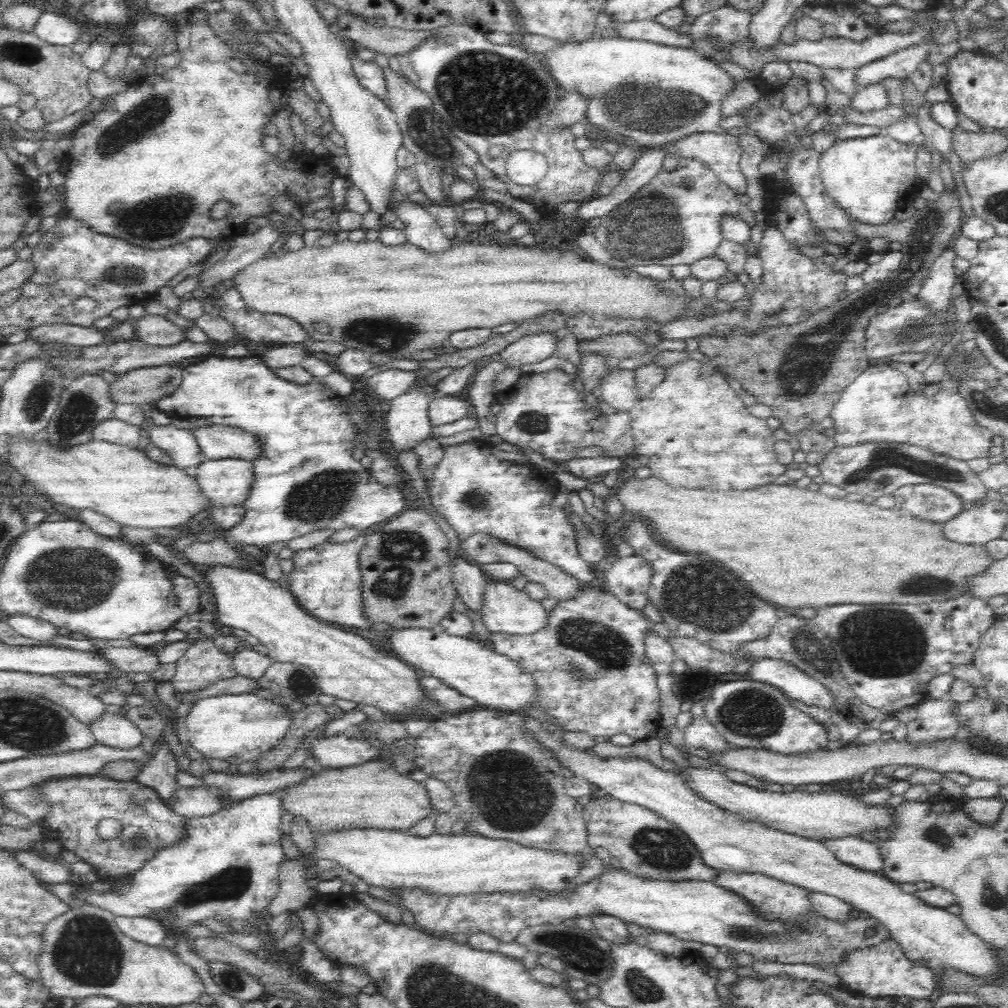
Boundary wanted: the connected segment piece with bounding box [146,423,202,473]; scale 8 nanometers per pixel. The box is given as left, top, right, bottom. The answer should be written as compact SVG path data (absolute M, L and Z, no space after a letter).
M154 423L146 429L150 444L160 448L168 456L172 457L175 465L192 473L194 468L202 461L199 456L198 445L190 431L168 425L156 425Z

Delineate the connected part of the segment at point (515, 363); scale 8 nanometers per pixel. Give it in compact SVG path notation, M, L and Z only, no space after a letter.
M544 332L533 335L525 335L516 342L513 342L500 352L498 352L498 361L504 365L504 368L520 369L526 364L536 364L546 358L553 356L556 348L555 333Z

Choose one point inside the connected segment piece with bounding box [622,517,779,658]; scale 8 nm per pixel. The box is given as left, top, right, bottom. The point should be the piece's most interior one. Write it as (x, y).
(697, 598)

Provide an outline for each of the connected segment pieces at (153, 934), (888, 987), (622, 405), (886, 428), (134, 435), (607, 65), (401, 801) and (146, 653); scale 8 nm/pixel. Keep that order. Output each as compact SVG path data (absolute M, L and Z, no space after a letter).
M115 917L116 926L136 942L158 946L166 938L166 930L160 920L148 917Z
M892 938L870 948L848 951L839 967L833 971L842 978L846 990L862 996L910 996L924 1000L930 997L936 986L934 970L926 964L908 960Z
M610 369L599 382L603 401L619 412L629 413L639 401L634 388L634 378L634 369Z
M883 363L881 365L869 365L870 368L861 372L844 390L841 394L840 401L836 403L836 406L832 409L831 417L834 419L834 430L836 433L833 435L835 444L840 446L848 446L848 444L858 444L858 442L880 442L880 440L885 440L886 442L901 442L902 444L912 444L914 446L921 446L922 448L927 448L931 450L934 454L941 454L948 458L953 458L956 460L962 460L968 462L972 458L984 458L989 457L989 448L991 447L991 440L993 434L984 426L980 426L979 422L976 422L972 411L969 409L968 404L965 399L956 392L951 392L950 390L941 389L934 398L926 398L924 394L914 394L911 391L910 385L908 385L908 379L898 373L898 371L893 370L888 367L887 364Z
M113 416L96 424L96 428L92 430L92 438L138 448L138 440L142 433L140 430L140 425L132 425Z
M592 36L588 40L562 40L558 41L556 46L552 46L552 50L544 52L540 56L542 65L546 68L546 71L554 77L554 81L558 83L558 88L561 94L576 92L583 96L586 100L587 108L585 111L584 124L587 131L594 128L604 128L608 132L612 132L613 136L622 136L636 142L639 148L646 148L650 150L670 150L672 146L683 137L704 132L722 132L720 127L721 122L721 103L724 98L734 90L737 83L734 79L728 75L728 73L722 71L714 61L705 59L698 51L694 49L678 48L673 46L664 46L663 44L654 44L653 42L646 42L643 40L630 40L622 37L614 36Z
M389 760L370 761L358 766L341 769L319 769L313 777L280 791L282 808L295 817L301 816L308 821L313 832L330 832L342 828L362 828L378 830L407 831L424 817L436 818L440 813L431 803L428 789L424 783L400 775Z
M108 648L96 651L112 663L121 675L129 674L152 674L161 668L162 664L155 651L149 648Z

